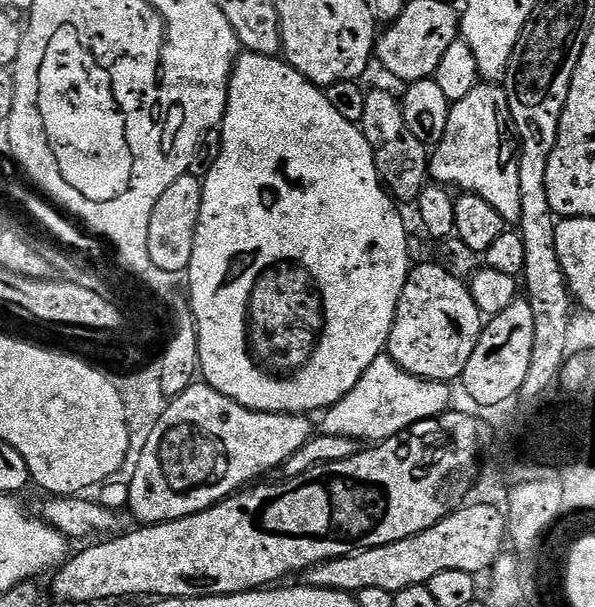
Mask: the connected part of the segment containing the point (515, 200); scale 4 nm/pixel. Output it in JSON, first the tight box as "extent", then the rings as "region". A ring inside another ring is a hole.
{"extent":[430,81,522,225],"region":[[[487,81],[477,82],[466,97],[455,100],[448,112],[446,133],[431,152],[430,175],[437,184],[449,188],[461,187],[461,192],[480,195],[490,201],[494,209],[498,209],[505,224],[516,225],[522,213],[519,203],[518,147],[514,142],[511,122],[500,124],[500,118],[505,118],[507,110],[508,98],[503,86]]]}

